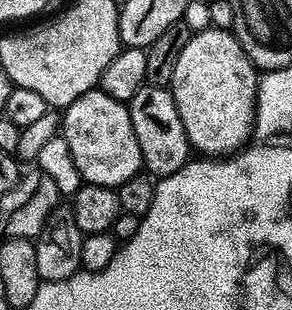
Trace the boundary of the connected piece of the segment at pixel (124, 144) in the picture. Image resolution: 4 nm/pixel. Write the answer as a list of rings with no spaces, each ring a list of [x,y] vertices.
[[[93,90],[82,94],[62,112],[62,134],[70,146],[70,155],[74,157],[74,166],[78,166],[81,181],[117,189],[122,182],[141,175],[142,150],[138,150],[138,138],[134,138],[134,126],[130,122],[128,105],[123,100],[110,98],[110,94]]]

